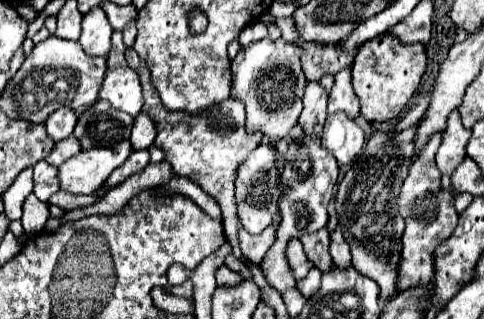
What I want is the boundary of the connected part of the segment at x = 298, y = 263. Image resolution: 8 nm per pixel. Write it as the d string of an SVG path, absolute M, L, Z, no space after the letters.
M292 240L292 242L288 242L288 250L286 250L286 254L288 254L288 262L290 262L290 266L292 266L292 272L294 272L294 278L298 280L298 278L304 278L308 272L310 272L310 268L314 266L310 260L308 260L308 256L306 256L306 252L304 252L304 248L302 248L302 242L300 240Z

